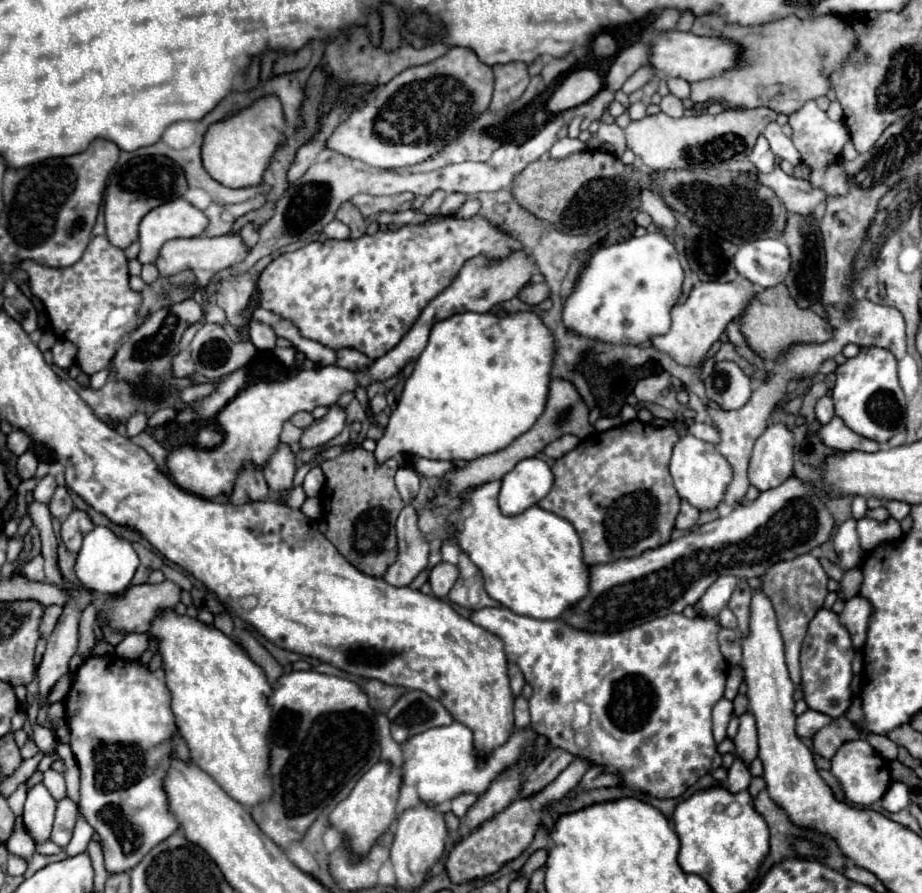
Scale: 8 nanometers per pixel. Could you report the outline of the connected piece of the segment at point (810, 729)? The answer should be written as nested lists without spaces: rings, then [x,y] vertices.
[[[808,708],[802,716],[798,716],[796,732],[798,736],[814,736],[818,730],[822,730],[830,722],[832,722],[832,716],[826,716],[822,712],[814,712]]]

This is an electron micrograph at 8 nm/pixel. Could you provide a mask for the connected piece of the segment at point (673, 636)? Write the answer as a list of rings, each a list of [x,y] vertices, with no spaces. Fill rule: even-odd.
[[[504,606],[474,610],[470,614],[470,620],[476,626],[488,630],[490,634],[494,634],[502,640],[508,662],[514,662],[522,670],[526,682],[534,688],[534,694],[530,698],[530,714],[532,714],[532,726],[530,728],[536,734],[548,736],[552,746],[566,748],[568,752],[574,752],[576,756],[588,760],[590,764],[602,764],[602,766],[608,768],[608,772],[622,774],[624,784],[634,786],[642,792],[648,792],[656,798],[678,798],[700,776],[704,776],[710,770],[712,758],[716,754],[716,742],[712,738],[712,708],[724,696],[724,684],[726,684],[726,674],[728,674],[728,662],[724,660],[724,656],[720,652],[720,646],[718,646],[718,638],[716,638],[716,632],[718,632],[716,620],[712,620],[712,618],[686,618],[684,614],[670,614],[670,616],[646,622],[638,628],[622,630],[622,632],[616,632],[616,634],[582,632],[582,630],[574,630],[574,628],[562,624],[560,620],[534,620],[534,618],[528,618],[528,616],[518,616],[518,614],[514,614],[512,610],[508,610]],[[578,730],[586,730],[584,732],[586,734],[584,746],[578,744],[578,742],[582,742],[582,740],[578,740],[578,734],[580,734]]]

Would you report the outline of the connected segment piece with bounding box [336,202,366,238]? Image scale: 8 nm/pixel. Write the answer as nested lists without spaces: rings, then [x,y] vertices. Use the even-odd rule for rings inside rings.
[[[344,202],[344,204],[338,208],[336,220],[344,222],[344,224],[352,230],[352,238],[362,236],[364,230],[366,230],[366,222],[364,222],[364,218],[360,216],[360,212],[352,206],[352,202]]]

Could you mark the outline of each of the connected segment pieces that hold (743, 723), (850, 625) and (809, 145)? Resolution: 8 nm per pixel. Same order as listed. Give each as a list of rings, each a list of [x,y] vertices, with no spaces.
[[[744,712],[740,716],[740,728],[734,738],[736,744],[736,756],[742,758],[746,764],[750,764],[758,756],[758,730],[756,720],[750,712]]]
[[[862,596],[850,598],[840,614],[840,624],[850,632],[850,640],[856,650],[860,650],[862,644],[866,642],[868,620],[870,620],[870,604],[866,604]]]
[[[808,100],[800,110],[790,114],[790,126],[792,126],[792,142],[802,154],[802,162],[812,168],[810,182],[818,188],[822,188],[828,196],[846,194],[848,192],[848,180],[846,174],[840,170],[840,154],[844,144],[850,140],[848,128],[844,122],[832,122],[824,110],[816,106],[814,100]]]

